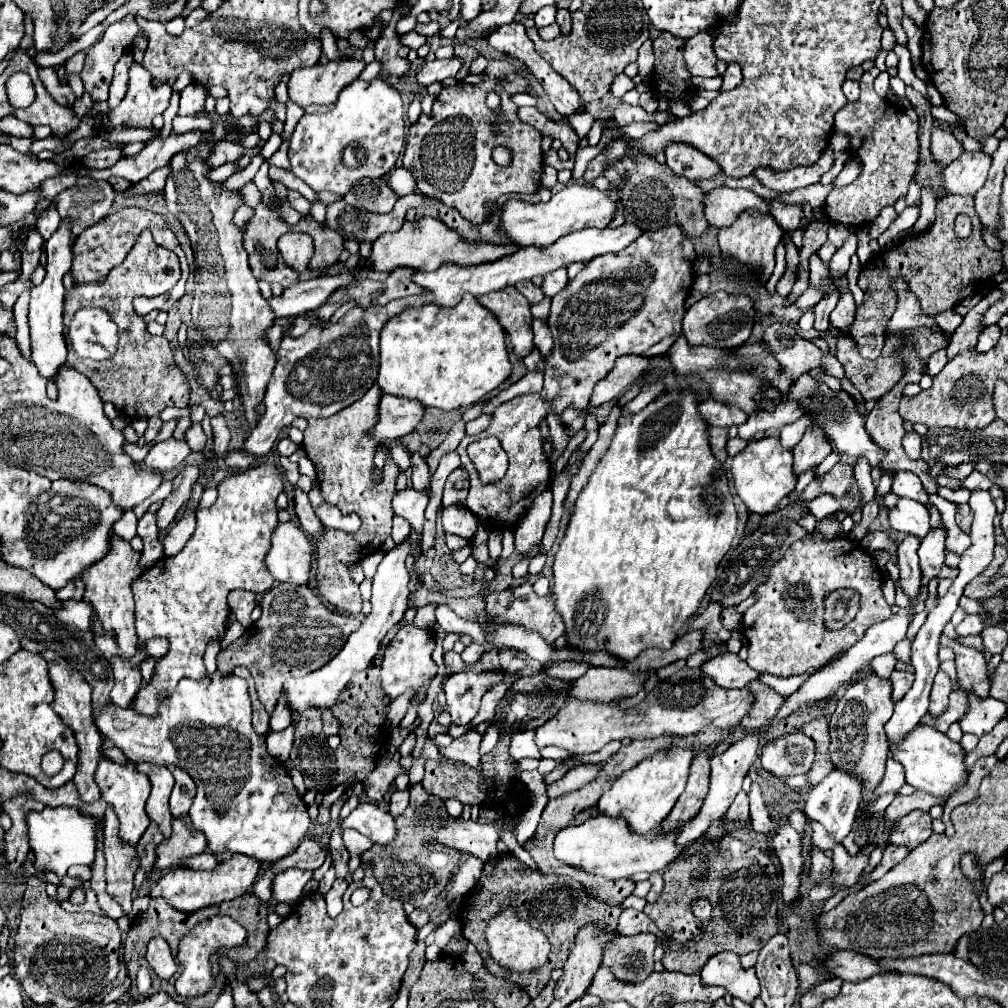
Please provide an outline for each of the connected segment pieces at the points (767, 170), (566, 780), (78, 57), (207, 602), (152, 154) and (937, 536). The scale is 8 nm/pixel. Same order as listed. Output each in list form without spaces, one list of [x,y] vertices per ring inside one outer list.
[[[828,146],[828,150],[818,158],[818,162],[810,164],[810,166],[798,166],[786,172],[776,172],[770,166],[762,166],[756,168],[752,174],[768,188],[776,190],[776,192],[790,192],[796,188],[804,188],[810,184],[816,184],[820,180],[820,176],[824,172],[828,172],[832,168],[832,146]]]
[[[598,762],[598,764],[580,764],[580,766],[572,768],[570,772],[566,772],[566,776],[562,776],[560,780],[556,780],[556,782],[552,782],[552,784],[546,786],[546,798],[552,800],[552,798],[568,794],[570,790],[586,786],[590,780],[596,778],[598,770],[602,770],[602,768],[604,768],[604,762]]]
[[[76,52],[72,58],[68,58],[68,64],[64,66],[64,74],[62,74],[62,84],[68,86],[68,76],[82,72],[82,62],[84,62],[84,52]]]
[[[262,464],[258,468],[250,468],[246,472],[238,472],[230,478],[226,478],[218,486],[218,500],[206,508],[196,512],[196,530],[186,542],[186,546],[176,556],[164,556],[160,558],[152,568],[146,568],[138,578],[132,580],[132,594],[136,602],[136,632],[140,640],[152,640],[152,638],[166,638],[170,642],[170,648],[164,656],[156,660],[154,674],[148,682],[142,684],[138,694],[134,696],[130,708],[140,712],[142,716],[154,716],[158,712],[158,706],[164,698],[160,698],[162,692],[168,696],[174,692],[178,680],[190,678],[190,680],[204,680],[208,676],[204,666],[204,652],[208,642],[216,640],[220,642],[226,634],[228,618],[230,618],[230,604],[228,594],[236,588],[246,588],[256,594],[266,592],[272,588],[274,578],[268,572],[264,564],[264,556],[270,548],[270,534],[274,526],[278,524],[276,518],[276,498],[282,492],[282,474],[276,466]]]
[[[200,130],[182,134],[182,136],[172,134],[170,138],[164,138],[164,140],[156,138],[150,144],[146,144],[140,154],[120,158],[112,168],[106,168],[106,170],[94,170],[94,168],[84,166],[80,170],[80,176],[92,176],[96,180],[108,180],[110,176],[120,176],[120,178],[126,178],[128,182],[136,184],[136,182],[144,180],[146,176],[150,176],[154,170],[166,166],[176,152],[182,152],[182,150],[194,146],[200,138],[202,138]]]
[[[944,526],[930,528],[930,532],[924,536],[924,540],[918,548],[920,570],[922,570],[922,586],[928,586],[930,580],[938,578],[938,574],[944,566],[946,536],[948,536],[948,530]]]

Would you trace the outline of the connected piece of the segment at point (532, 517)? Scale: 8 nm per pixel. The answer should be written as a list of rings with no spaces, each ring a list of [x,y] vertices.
[[[548,486],[544,492],[540,492],[534,498],[532,506],[526,510],[526,516],[522,516],[522,520],[514,528],[516,550],[520,554],[526,554],[532,546],[538,546],[538,542],[542,540],[546,522],[550,520],[550,510],[552,510],[552,488]]]

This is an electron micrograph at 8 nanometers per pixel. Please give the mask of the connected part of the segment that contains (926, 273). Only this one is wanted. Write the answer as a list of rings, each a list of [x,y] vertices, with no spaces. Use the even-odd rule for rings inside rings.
[[[944,196],[936,204],[936,222],[922,234],[900,240],[892,248],[882,250],[858,276],[858,286],[864,290],[864,300],[856,310],[856,320],[852,324],[850,336],[856,340],[858,350],[864,358],[874,360],[880,356],[884,346],[884,330],[892,318],[898,302],[896,290],[890,286],[894,280],[906,280],[910,292],[918,298],[922,312],[936,316],[940,312],[952,310],[954,304],[972,296],[980,286],[984,286],[994,274],[1002,270],[1002,254],[986,246],[982,238],[982,228],[974,212],[972,196]],[[958,214],[968,214],[972,220],[972,234],[968,238],[958,238],[954,232],[954,218]]]

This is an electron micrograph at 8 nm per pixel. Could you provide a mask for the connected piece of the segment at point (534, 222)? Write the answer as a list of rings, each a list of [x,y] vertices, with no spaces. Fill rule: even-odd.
[[[568,182],[560,192],[552,194],[552,198],[548,202],[528,204],[520,198],[510,198],[502,206],[498,228],[500,228],[500,232],[504,232],[518,246],[528,246],[528,244],[548,246],[548,244],[556,242],[560,236],[572,234],[572,232],[588,228],[588,226],[606,228],[608,222],[614,216],[618,198],[620,198],[620,194],[608,196],[608,194],[596,190],[594,186]],[[520,238],[524,238],[524,240],[520,240]]]

